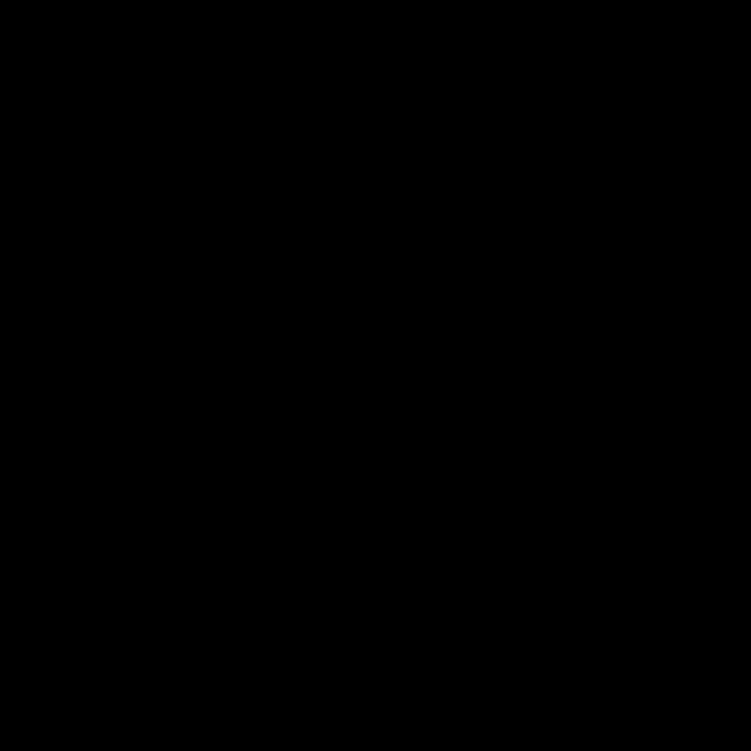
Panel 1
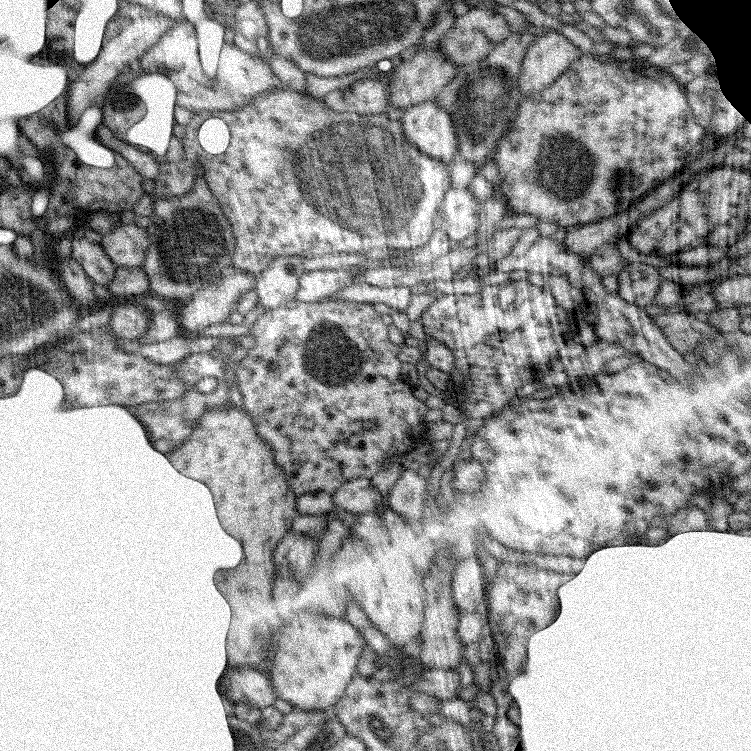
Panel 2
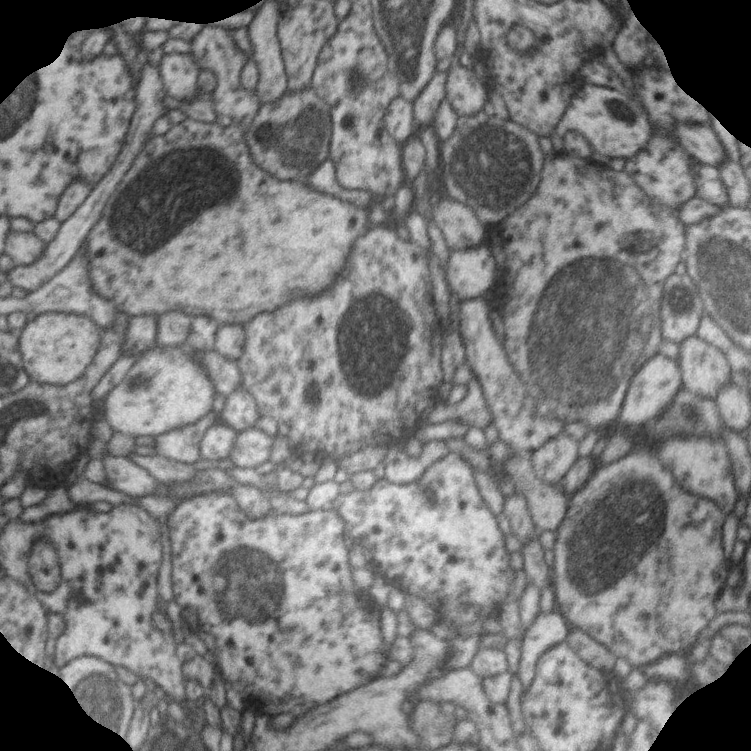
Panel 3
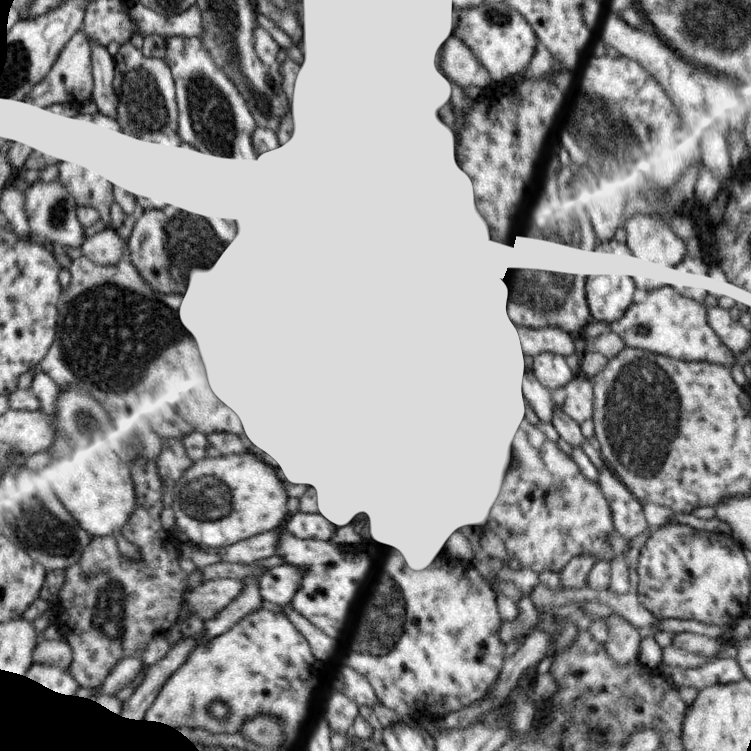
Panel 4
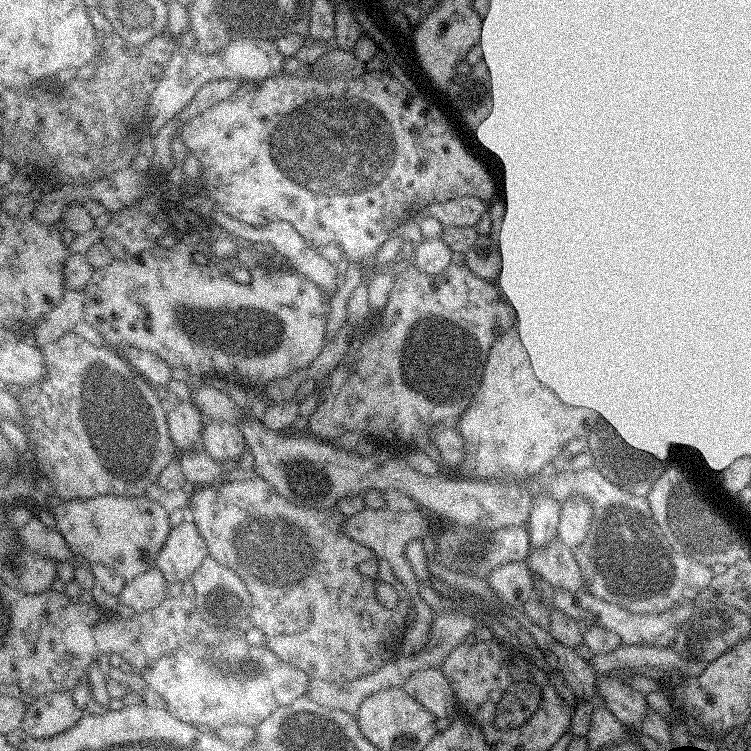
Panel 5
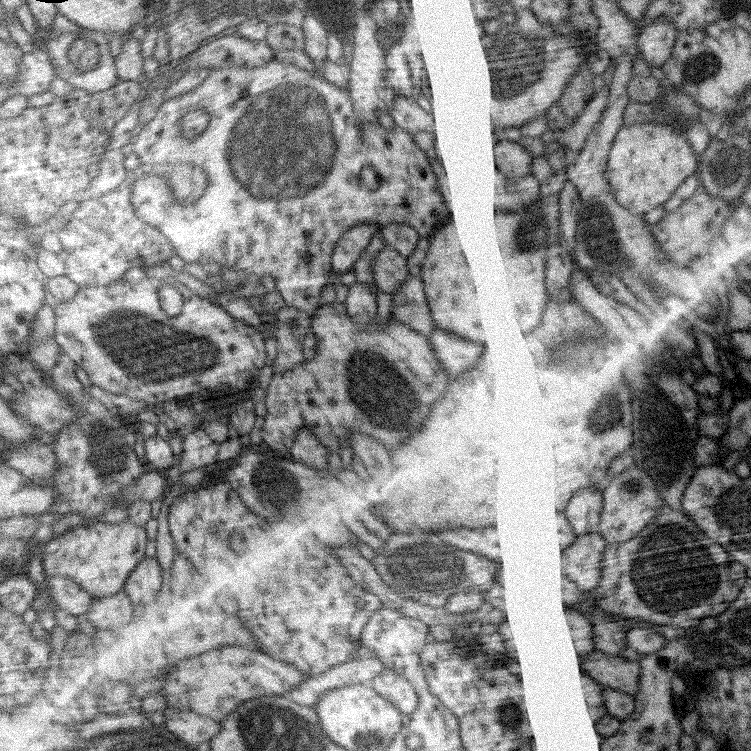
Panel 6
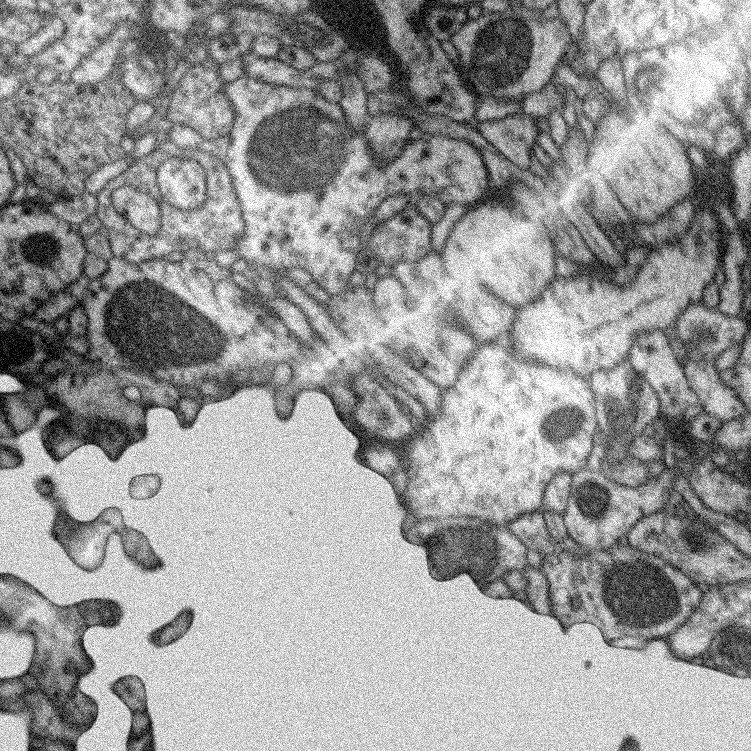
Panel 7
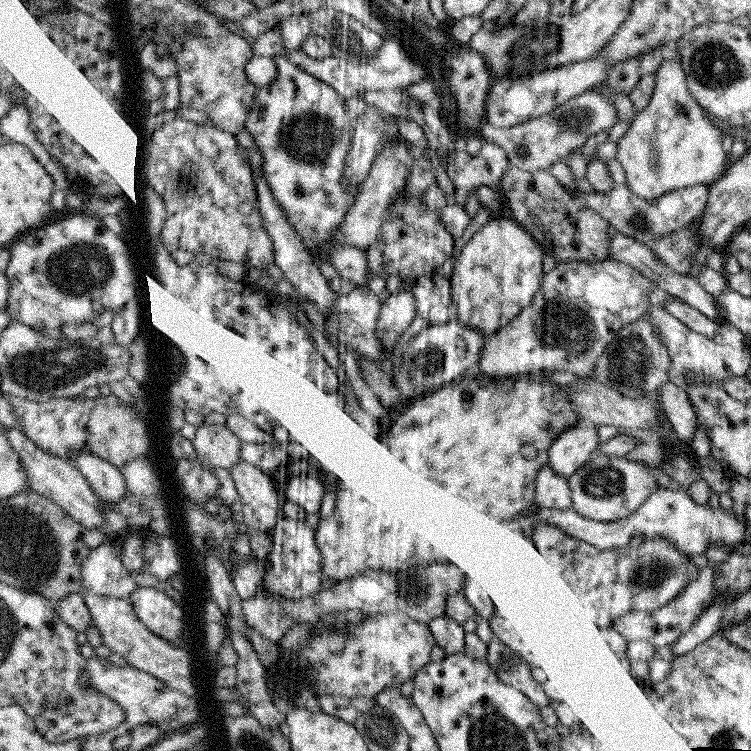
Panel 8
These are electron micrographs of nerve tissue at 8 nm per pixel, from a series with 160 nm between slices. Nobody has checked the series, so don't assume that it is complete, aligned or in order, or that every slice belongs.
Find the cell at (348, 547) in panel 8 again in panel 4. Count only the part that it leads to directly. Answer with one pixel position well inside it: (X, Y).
(162, 365)

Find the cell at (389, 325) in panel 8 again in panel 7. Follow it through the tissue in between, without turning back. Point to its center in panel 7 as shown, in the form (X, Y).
(390, 294)

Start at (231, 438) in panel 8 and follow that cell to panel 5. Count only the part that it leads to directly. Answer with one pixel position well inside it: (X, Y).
(222, 441)

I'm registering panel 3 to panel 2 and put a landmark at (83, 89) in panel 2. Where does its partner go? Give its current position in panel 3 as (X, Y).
(613, 68)

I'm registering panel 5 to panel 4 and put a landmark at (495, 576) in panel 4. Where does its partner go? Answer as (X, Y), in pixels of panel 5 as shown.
(209, 225)

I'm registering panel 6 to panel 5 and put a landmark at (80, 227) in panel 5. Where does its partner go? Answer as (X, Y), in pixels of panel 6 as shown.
(40, 260)

